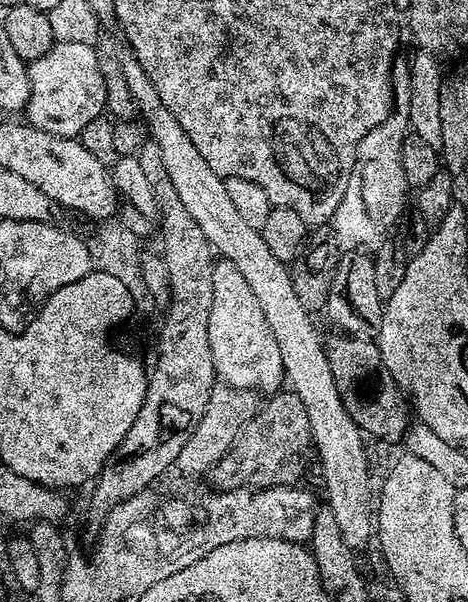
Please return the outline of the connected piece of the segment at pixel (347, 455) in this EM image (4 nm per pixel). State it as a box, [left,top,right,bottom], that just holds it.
[124,56,377,548]

